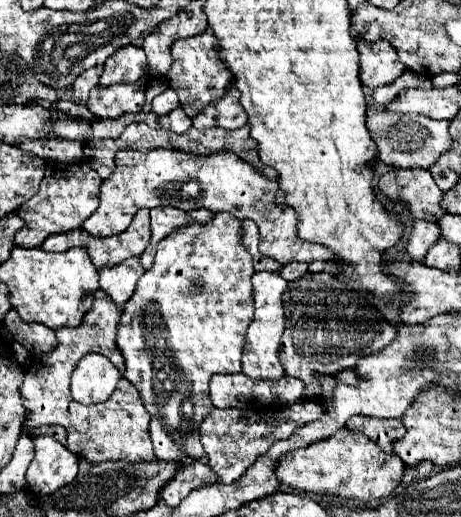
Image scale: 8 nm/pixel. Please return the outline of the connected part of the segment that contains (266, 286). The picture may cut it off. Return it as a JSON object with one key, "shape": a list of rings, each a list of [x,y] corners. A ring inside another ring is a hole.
{"shape":[[[256,273],[252,277],[252,289],[254,289],[254,295],[252,295],[254,319],[246,335],[246,349],[242,355],[242,373],[246,373],[252,379],[280,379],[282,365],[278,361],[278,349],[280,349],[280,337],[286,327],[284,307],[282,307],[282,293],[286,289],[286,281],[278,277],[278,273]]]}

